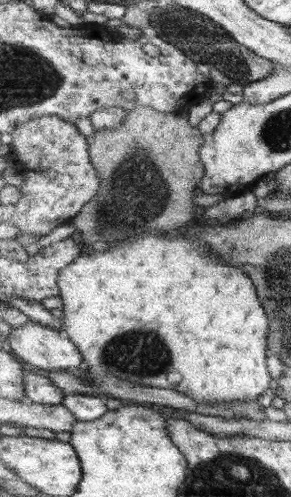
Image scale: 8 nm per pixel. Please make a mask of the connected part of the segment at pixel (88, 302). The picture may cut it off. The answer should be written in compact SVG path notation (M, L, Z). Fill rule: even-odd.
M154 232L156 235L144 235L140 241L132 243L112 244L116 247L110 249L92 251L82 254L74 263L65 267L59 275L59 297L63 301L63 335L66 335L82 351L84 363L87 368L97 371L100 375L116 376L120 379L126 379L138 385L150 387L160 387L172 389L178 392L184 392L192 397L198 403L218 403L218 402L254 402L260 399L264 393L268 393L272 377L266 365L268 356L268 331L270 331L270 322L268 315L262 307L262 302L258 299L254 280L246 271L239 267L232 267L221 261L211 250L211 245L204 242L190 242L187 236L182 237L179 232L175 234L158 235L161 232ZM170 373L179 373L180 381L172 383L166 375Z

